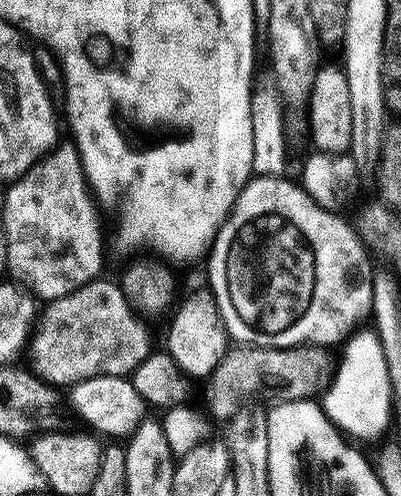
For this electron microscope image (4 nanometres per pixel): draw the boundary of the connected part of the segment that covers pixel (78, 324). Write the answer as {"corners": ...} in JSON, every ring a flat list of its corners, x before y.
{"corners":[[95,279,90,284,76,288,71,294,55,298,44,305,31,342,31,352,33,348,31,371,37,379,45,381,50,386,56,384,72,386,96,376,128,377,149,357,151,345,149,345,149,332,145,329,146,321,130,306,120,283,113,281,112,284,105,279]]}

